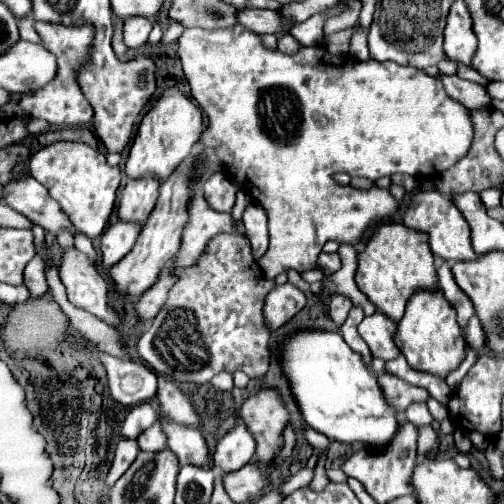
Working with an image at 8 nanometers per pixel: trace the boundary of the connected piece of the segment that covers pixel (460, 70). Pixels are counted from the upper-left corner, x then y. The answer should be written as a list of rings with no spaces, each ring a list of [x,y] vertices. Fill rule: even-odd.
[[[456,63],[457,65],[457,76],[462,79],[476,82],[482,86],[486,86],[489,81],[486,78],[483,78],[475,69],[472,67],[467,67],[461,63]]]

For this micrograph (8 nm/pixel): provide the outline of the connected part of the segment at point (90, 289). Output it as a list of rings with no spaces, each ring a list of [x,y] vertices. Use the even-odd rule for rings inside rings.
[[[67,250],[61,256],[59,278],[67,288],[73,306],[83,308],[109,326],[121,324],[121,314],[109,302],[109,286],[93,262],[79,250]]]

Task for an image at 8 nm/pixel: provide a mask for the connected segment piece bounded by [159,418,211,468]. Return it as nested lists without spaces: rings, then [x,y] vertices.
[[[159,418],[163,430],[167,434],[167,446],[177,454],[179,464],[193,464],[193,466],[207,466],[211,462],[211,452],[207,448],[205,436],[195,428],[183,428],[179,424],[169,424]]]

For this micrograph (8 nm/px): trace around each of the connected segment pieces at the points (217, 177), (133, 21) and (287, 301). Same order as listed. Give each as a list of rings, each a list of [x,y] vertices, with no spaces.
[[[227,172],[211,174],[203,184],[205,200],[217,212],[231,212],[237,190],[237,184],[231,180],[231,176],[227,176]]]
[[[133,16],[123,20],[123,42],[127,48],[139,48],[147,42],[147,36],[151,32],[153,24],[149,18]]]
[[[289,282],[283,286],[275,286],[269,292],[267,304],[265,304],[267,326],[271,330],[281,328],[285,322],[289,322],[305,306],[305,302],[307,302],[307,298],[297,286],[289,284]]]

